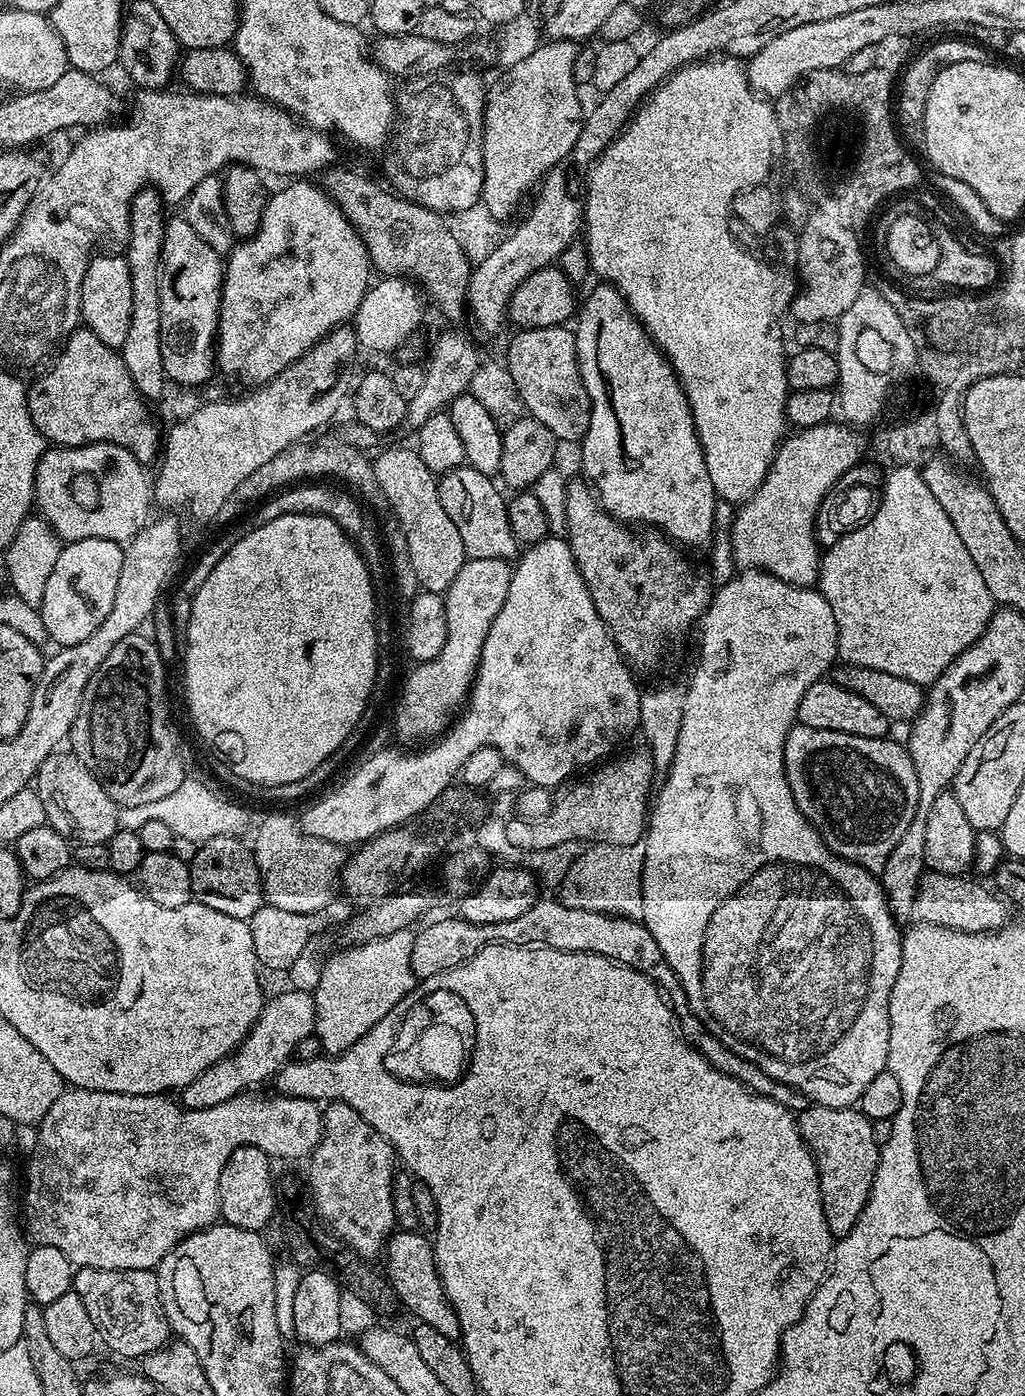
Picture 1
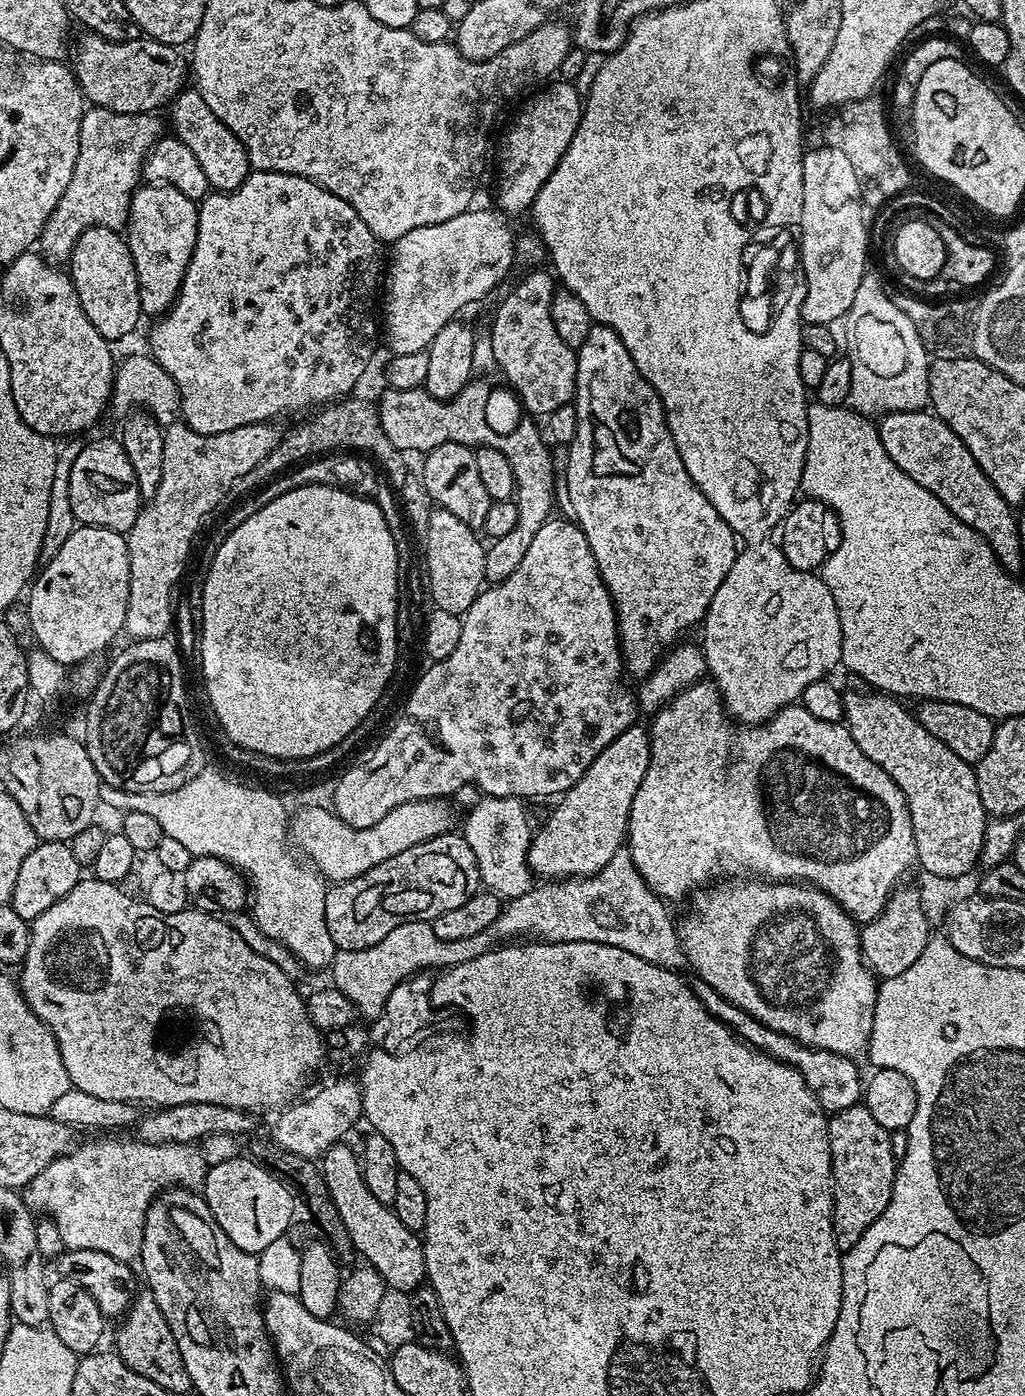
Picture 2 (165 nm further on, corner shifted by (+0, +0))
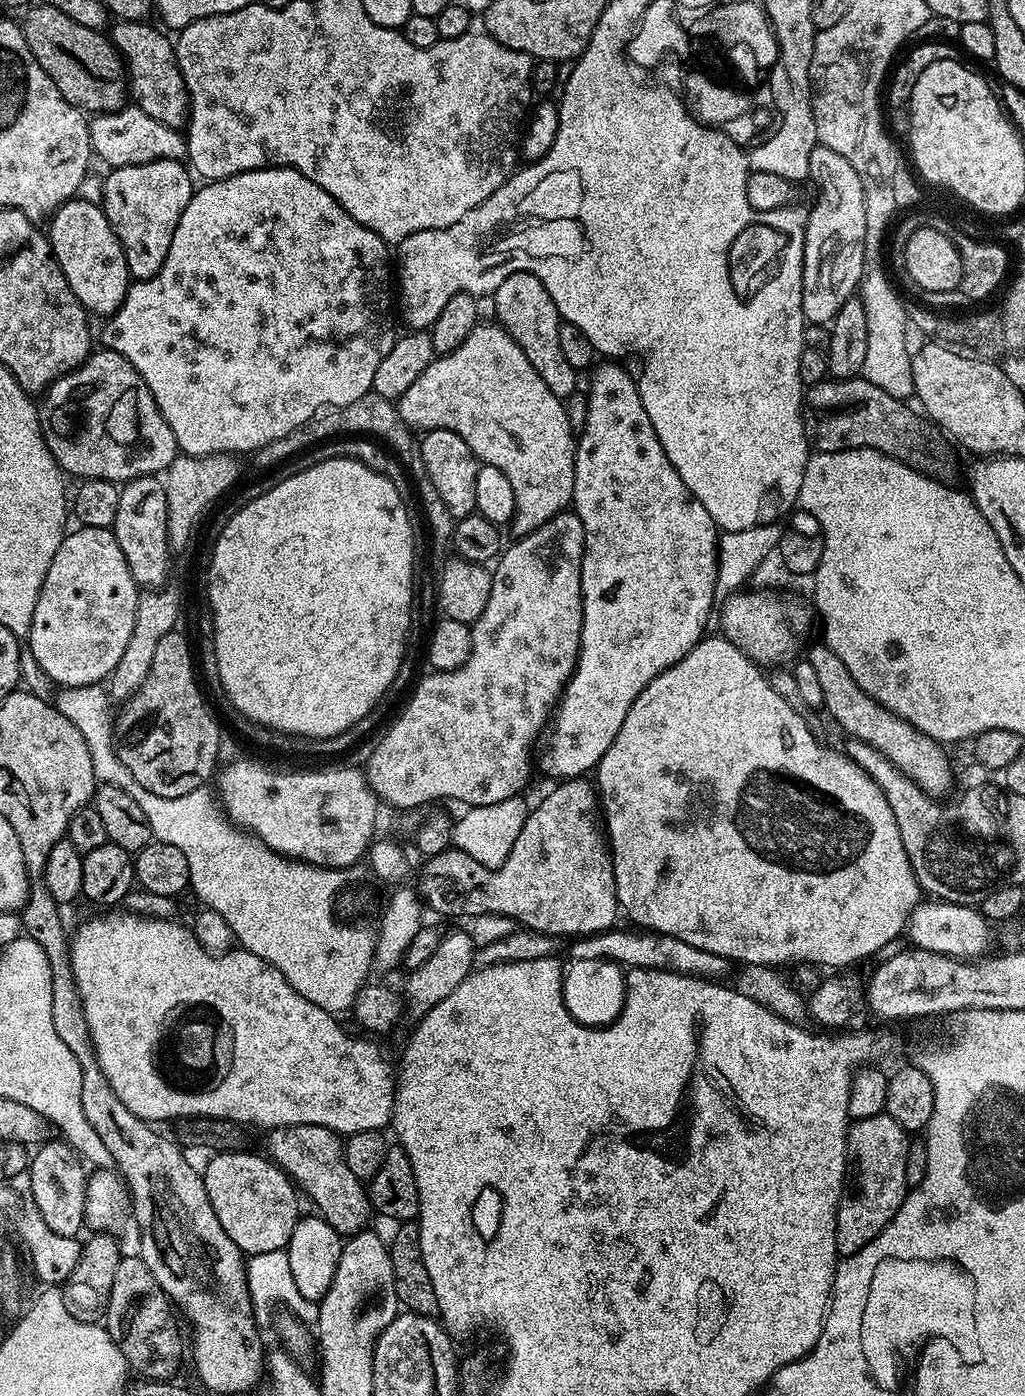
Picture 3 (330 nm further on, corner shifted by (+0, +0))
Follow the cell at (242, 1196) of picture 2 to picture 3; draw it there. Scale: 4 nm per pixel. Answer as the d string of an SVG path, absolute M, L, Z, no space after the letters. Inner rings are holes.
M249 1150L217 1152L209 1155L208 1165L202 1168L206 1194L222 1230L230 1234L230 1242L249 1257L287 1249L296 1221L302 1216L296 1201L298 1189L289 1180L284 1169L263 1155L255 1156Z

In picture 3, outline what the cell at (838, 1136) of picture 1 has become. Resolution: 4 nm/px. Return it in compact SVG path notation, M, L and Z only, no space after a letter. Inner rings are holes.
M881 1114L874 1118L852 1120L848 1125L848 1172L850 1179L847 1181L840 1205L836 1211L836 1251L841 1257L852 1256L866 1242L878 1238L878 1234L898 1214L908 1188L906 1180L907 1150L910 1141L909 1133L905 1132L894 1118Z

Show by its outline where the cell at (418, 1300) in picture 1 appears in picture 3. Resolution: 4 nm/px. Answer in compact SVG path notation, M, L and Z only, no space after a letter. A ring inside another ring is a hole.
M295 1124L289 1128L273 1128L267 1133L268 1152L273 1164L284 1169L289 1180L312 1199L317 1213L344 1238L355 1236L370 1217L365 1185L350 1171L344 1161L341 1137L329 1128L313 1124Z

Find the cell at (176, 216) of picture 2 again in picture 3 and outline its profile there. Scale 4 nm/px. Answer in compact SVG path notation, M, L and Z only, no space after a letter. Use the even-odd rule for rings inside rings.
M178 160L131 164L113 168L107 174L102 199L104 213L124 248L129 277L132 280L145 280L158 274L166 262L170 238L174 238L178 218L182 218L182 210L186 210L186 202L190 202L194 191L193 177Z

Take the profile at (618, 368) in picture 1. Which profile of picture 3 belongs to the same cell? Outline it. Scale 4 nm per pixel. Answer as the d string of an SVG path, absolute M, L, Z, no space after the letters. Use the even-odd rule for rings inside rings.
M619 363L602 364L591 373L592 385L586 388L586 426L576 441L571 502L584 531L580 657L554 712L556 732L549 734L548 745L538 756L538 768L548 776L560 776L556 778L580 778L595 769L602 754L610 750L614 734L622 730L634 698L658 674L694 650L716 604L717 526L706 514L706 506L678 478L678 470L670 466L650 418L646 418L646 406L638 398L635 375Z

